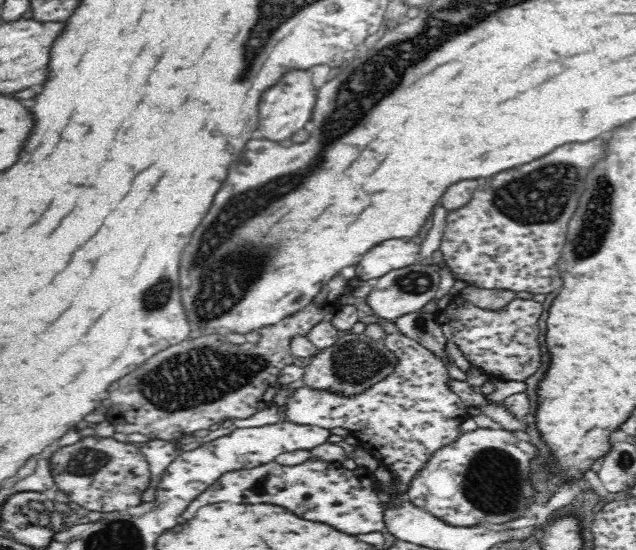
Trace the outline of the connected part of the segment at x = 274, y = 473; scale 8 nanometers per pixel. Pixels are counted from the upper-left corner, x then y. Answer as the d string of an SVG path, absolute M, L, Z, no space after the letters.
M311 457L300 465L284 467L278 463L266 463L254 469L226 472L204 491L204 497L193 500L182 513L184 519L194 517L202 505L230 501L230 503L272 503L298 513L306 521L322 521L336 527L342 533L372 533L385 530L384 508L380 504L378 483L372 477L352 471L342 473L342 463L328 462Z

